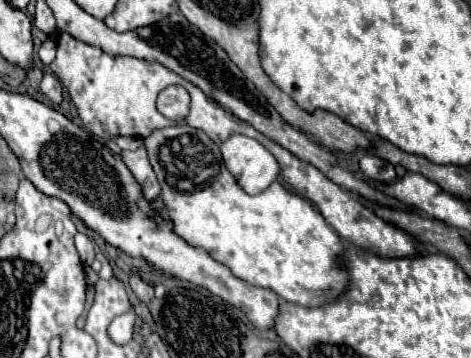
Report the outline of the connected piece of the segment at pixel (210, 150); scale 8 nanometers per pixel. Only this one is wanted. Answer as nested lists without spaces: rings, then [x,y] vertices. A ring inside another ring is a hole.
[[[173,125],[153,131],[145,137],[145,149],[161,183],[161,199],[167,207],[167,219],[173,223],[173,231],[191,247],[205,249],[215,261],[227,265],[235,277],[257,287],[273,289],[281,299],[303,307],[331,303],[343,293],[347,275],[335,265],[335,257],[343,251],[343,241],[307,199],[285,191],[279,181],[271,183],[259,195],[247,195],[225,169],[219,147],[203,131],[189,125]]]

